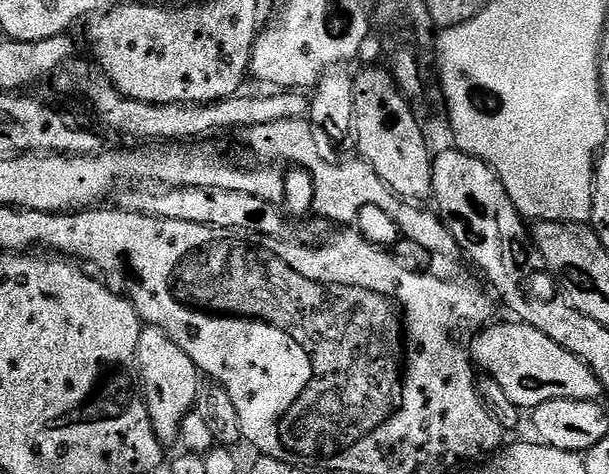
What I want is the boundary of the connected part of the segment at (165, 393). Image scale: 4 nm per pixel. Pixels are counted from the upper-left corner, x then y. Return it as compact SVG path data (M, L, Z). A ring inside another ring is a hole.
M147 325L139 334L139 346L135 352L138 368L141 370L141 392L147 403L149 419L153 423L153 431L164 447L174 446L179 440L181 423L185 415L195 409L197 391L201 388L199 368L169 339L164 329L155 325Z

